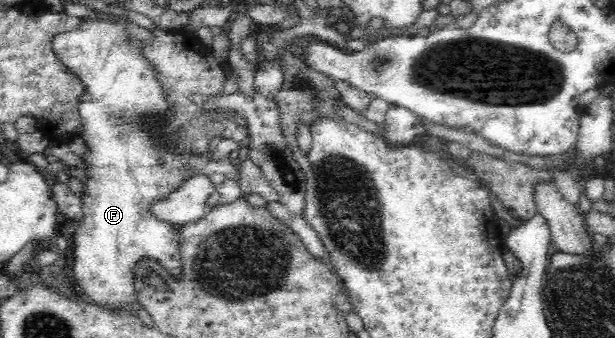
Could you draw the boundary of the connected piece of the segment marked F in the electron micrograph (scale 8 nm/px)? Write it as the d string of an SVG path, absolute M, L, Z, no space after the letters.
M120 16L118 21L105 21L95 18L91 20L91 24L87 24L87 28L79 28L79 30L73 30L73 32L67 32L67 34L61 34L55 38L53 42L53 51L55 55L59 57L59 60L63 61L67 67L75 71L83 84L87 85L89 92L85 94L84 102L79 108L79 113L83 117L83 125L85 125L85 132L81 134L81 138L85 141L85 144L89 147L89 153L85 155L82 159L85 162L85 172L88 179L85 181L87 189L89 189L89 198L81 200L83 202L83 220L79 220L75 232L73 232L73 278L77 282L78 286L82 288L82 293L87 302L92 302L92 304L98 304L98 306L104 306L104 308L132 308L132 310L139 309L139 302L137 302L137 297L132 290L132 272L137 266L137 262L142 260L143 257L155 257L163 267L169 269L171 275L178 275L180 273L180 254L178 253L178 246L176 246L176 227L171 224L165 224L164 222L159 222L155 220L146 209L148 204L155 199L160 199L166 194L173 192L175 189L183 185L183 182L189 177L199 174L199 168L195 166L190 166L191 164L189 158L193 156L174 156L170 154L166 148L160 148L160 146L152 146L152 138L150 134L140 126L140 118L145 115L156 115L157 113L164 113L167 109L167 103L162 97L162 92L160 92L160 86L154 78L152 78L152 72L148 68L148 64L138 56L138 52L132 52L130 48L126 48L126 38L129 36L129 32L125 29L127 26L127 17Z

